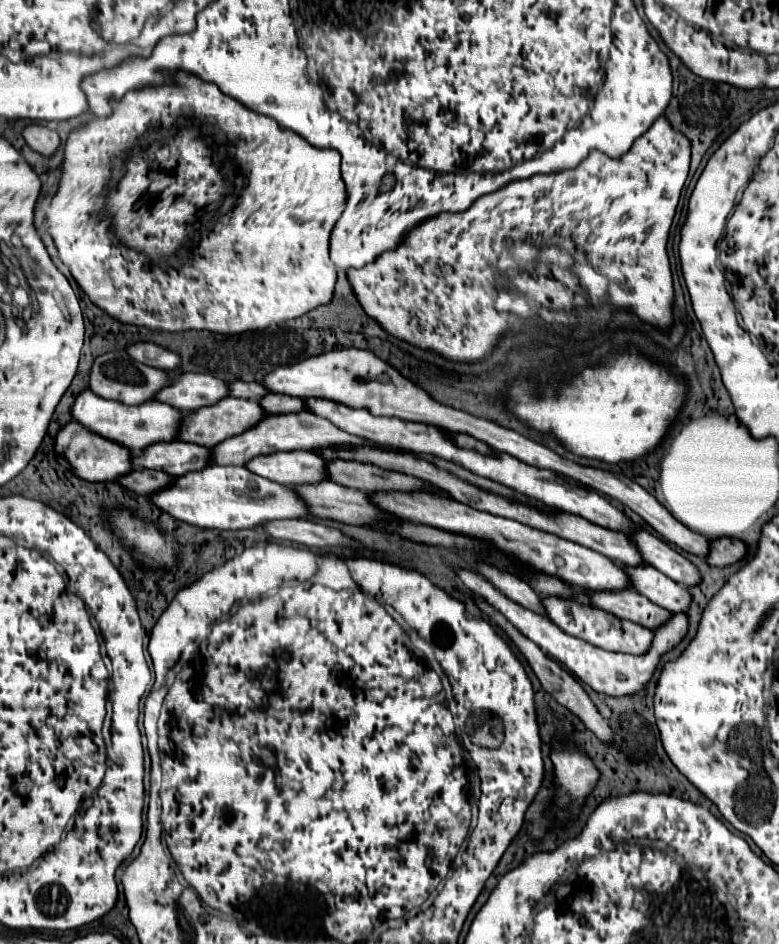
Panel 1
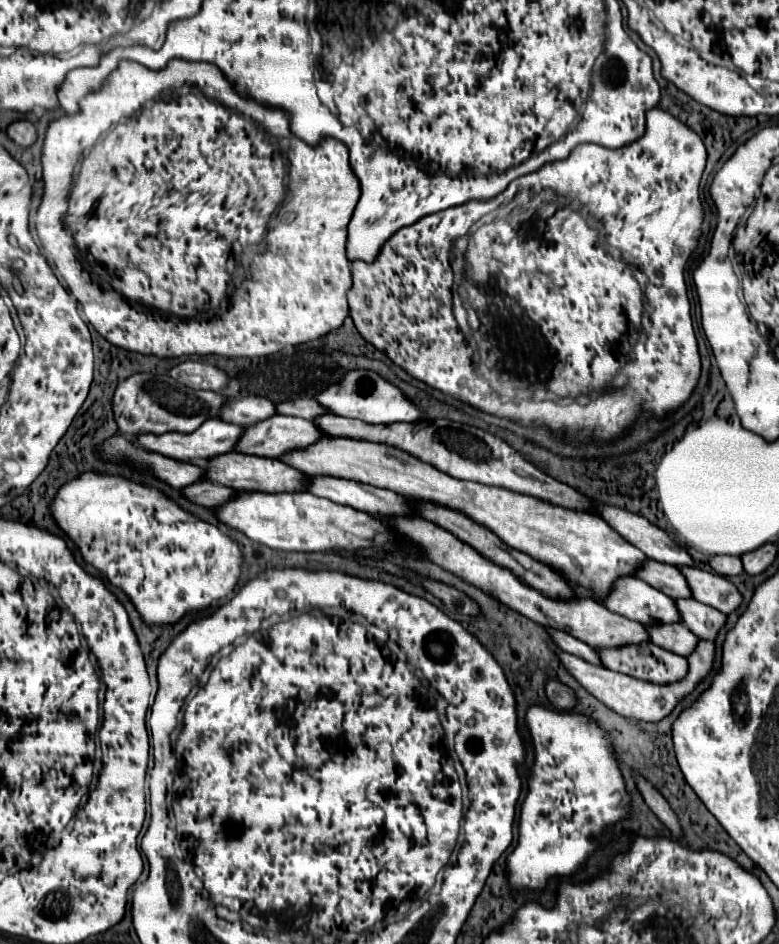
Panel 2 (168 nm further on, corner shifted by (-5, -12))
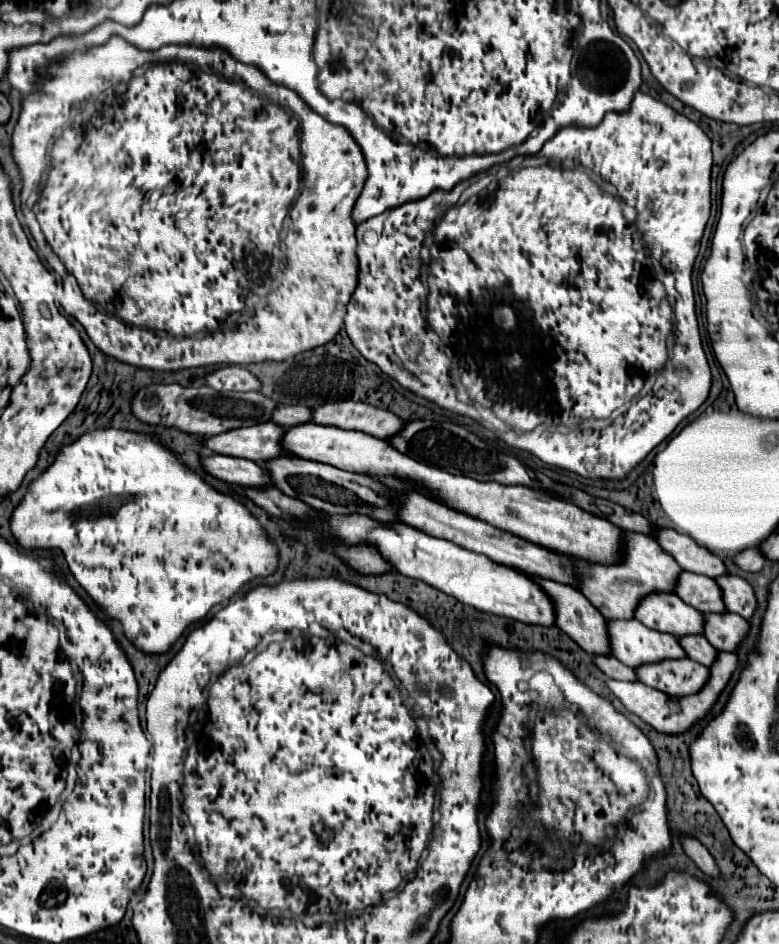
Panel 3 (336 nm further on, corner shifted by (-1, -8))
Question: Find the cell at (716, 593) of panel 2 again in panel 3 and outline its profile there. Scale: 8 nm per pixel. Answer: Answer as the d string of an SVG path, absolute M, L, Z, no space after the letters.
M736 575L716 577L718 587L722 589L722 599L726 599L726 611L738 613L744 619L750 619L756 609L756 597L752 587Z

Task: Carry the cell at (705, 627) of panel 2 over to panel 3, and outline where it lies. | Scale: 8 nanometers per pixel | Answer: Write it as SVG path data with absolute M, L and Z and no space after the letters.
M708 613L704 637L720 651L734 651L748 631L748 621L734 613Z

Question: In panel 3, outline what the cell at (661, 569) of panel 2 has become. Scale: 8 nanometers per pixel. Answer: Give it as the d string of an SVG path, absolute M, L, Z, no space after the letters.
M684 571L684 575L678 577L678 585L674 585L674 593L688 605L700 609L702 613L726 611L724 601L722 601L722 591L716 585L716 581L710 577Z

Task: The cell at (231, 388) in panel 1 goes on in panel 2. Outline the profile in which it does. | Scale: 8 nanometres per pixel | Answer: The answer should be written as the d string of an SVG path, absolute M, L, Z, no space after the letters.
M308 397L278 403L276 407L278 407L278 413L282 413L282 415L292 415L292 417L302 417L302 419L316 419L316 417L330 413L328 407L324 407L316 399L308 399Z

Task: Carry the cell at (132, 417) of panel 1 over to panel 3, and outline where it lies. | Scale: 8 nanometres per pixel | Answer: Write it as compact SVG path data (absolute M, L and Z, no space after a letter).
M266 421L264 425L250 425L242 429L230 429L214 437L204 437L202 447L210 449L212 453L242 457L260 463L278 455L286 455L280 449L282 431L284 429L280 425Z

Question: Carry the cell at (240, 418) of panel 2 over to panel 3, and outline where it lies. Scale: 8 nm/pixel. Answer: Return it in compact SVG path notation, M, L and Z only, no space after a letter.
M278 405L278 409L274 409L274 417L270 417L270 419L282 427L292 427L298 423L312 421L310 409L304 405Z

